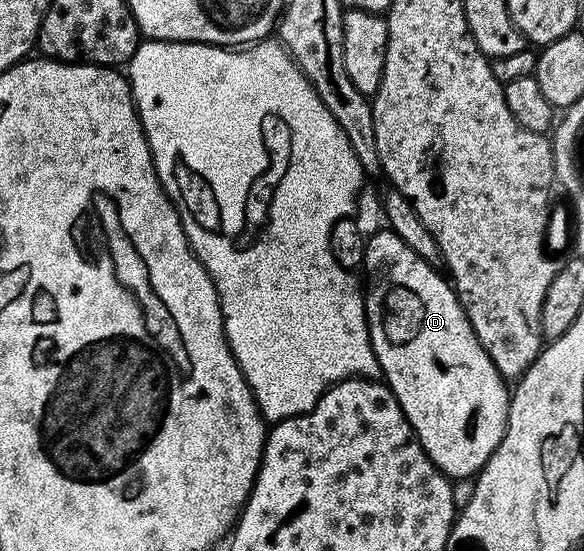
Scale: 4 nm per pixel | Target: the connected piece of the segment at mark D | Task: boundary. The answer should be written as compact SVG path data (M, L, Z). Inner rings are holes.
M391 230L383 231L376 232L373 236L371 233L367 237L368 245L366 246L366 254L362 265L363 271L368 271L369 284L366 284L366 291L364 292L364 313L368 319L368 333L372 339L372 349L378 358L380 370L388 389L398 398L398 402L402 406L402 414L406 414L406 418L410 422L422 450L426 450L430 462L434 462L436 469L453 481L467 480L475 477L484 469L486 462L502 442L504 431L508 428L509 385L504 377L500 375L500 371L494 366L490 354L486 354L482 342L478 342L478 334L474 334L474 326L470 326L470 318L466 318L464 307L460 305L460 300L456 296L455 287L443 275L440 277L432 269L435 267L429 261L422 259L418 254L414 254L414 250L410 250L410 246L406 246L406 242L402 242L402 238L398 238L398 234L394 234Z

